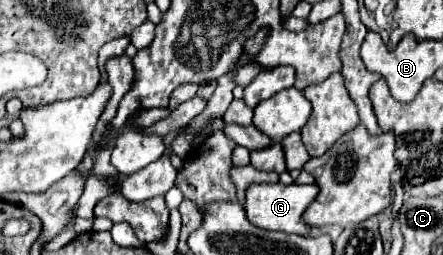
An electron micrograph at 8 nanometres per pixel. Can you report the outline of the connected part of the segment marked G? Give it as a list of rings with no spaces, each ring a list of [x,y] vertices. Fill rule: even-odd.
[[[249,184],[245,190],[245,214],[247,220],[253,222],[259,228],[265,230],[281,230],[287,234],[307,234],[309,226],[305,226],[305,222],[301,220],[303,210],[311,204],[311,200],[315,200],[317,194],[317,186],[303,186],[303,184]]]

